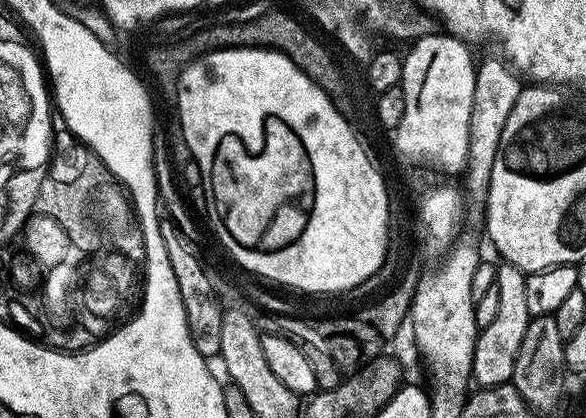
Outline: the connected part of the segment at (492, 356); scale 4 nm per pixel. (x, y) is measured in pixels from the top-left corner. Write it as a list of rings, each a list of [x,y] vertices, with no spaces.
[[[502,263],[499,266],[496,269],[496,319],[492,319],[492,323],[480,329],[474,348],[472,377],[482,387],[504,385],[513,378],[514,360],[520,351],[520,343],[524,343],[524,331],[528,331],[528,323],[532,319],[526,298],[526,274],[514,265]]]

